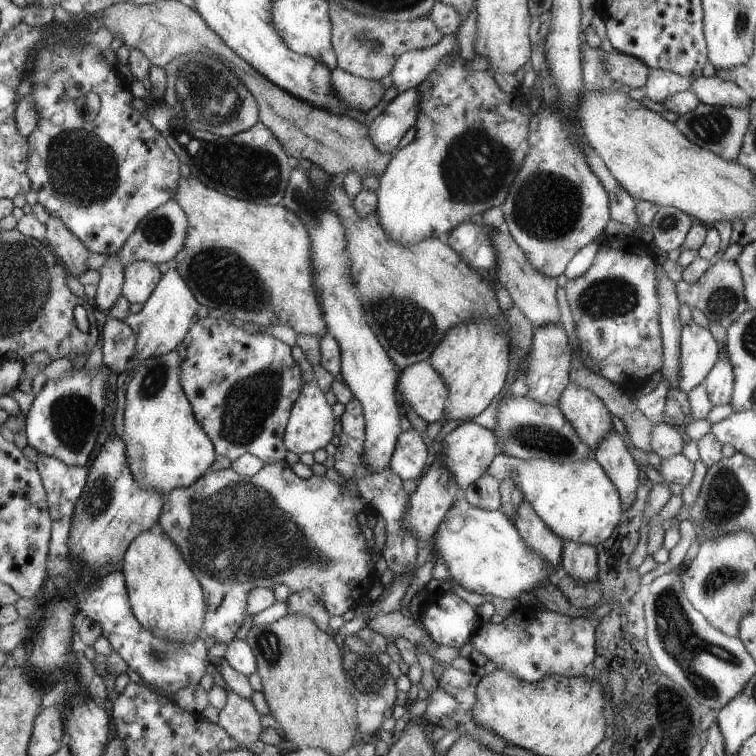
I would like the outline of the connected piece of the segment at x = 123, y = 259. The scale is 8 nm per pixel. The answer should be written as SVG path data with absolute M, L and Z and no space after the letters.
M171 199L163 206L149 213L139 224L136 232L127 240L119 251L119 262L124 268L132 262L147 261L156 265L172 263L184 249L191 228L188 216L184 210Z

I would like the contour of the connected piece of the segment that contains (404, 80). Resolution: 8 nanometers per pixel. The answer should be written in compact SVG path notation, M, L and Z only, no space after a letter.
M450 33L431 48L412 50L401 55L390 72L393 86L399 93L416 89L444 56L452 54L456 46L457 38L454 33Z

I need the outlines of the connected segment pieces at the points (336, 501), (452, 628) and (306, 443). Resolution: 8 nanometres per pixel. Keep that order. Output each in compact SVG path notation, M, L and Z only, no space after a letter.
M277 461L276 463L266 462L262 467L262 470L254 476L240 476L232 467L223 470L210 471L206 476L202 476L198 482L192 484L188 488L177 488L175 491L169 492L164 499L163 512L160 515L159 523L160 528L177 545L179 545L180 552L183 553L184 560L192 566L192 572L198 579L200 586L205 594L206 612L204 617L204 631L210 634L216 643L228 644L232 638L238 637L236 632L242 624L244 624L247 616L247 596L250 594L253 588L264 587L267 589L274 589L277 586L288 586L290 593L297 593L301 590L312 590L316 594L316 598L324 604L324 608L328 610L330 616L342 616L350 610L350 606L354 609L354 606L366 598L368 590L372 588L372 582L374 582L374 562L376 562L376 556L382 555L381 551L368 552L368 546L366 546L366 540L362 536L362 532L358 530L358 520L356 516L362 514L360 510L365 508L366 502L362 502L361 496L356 494L350 494L348 490L344 490L340 484L336 484L335 480L332 480L329 476L317 476L313 475L310 479L302 479L298 477L292 468L286 461Z
M456 593L438 594L436 602L427 608L418 618L425 632L436 644L444 644L454 648L462 648L466 642L481 628L482 620L479 617L478 610L470 606L457 596Z
M297 345L291 348L292 355L299 362L299 368L302 370L304 380L302 392L299 396L295 408L291 409L290 422L286 429L286 447L289 452L294 452L298 456L304 453L314 453L324 448L332 438L334 438L334 426L336 426L336 416L332 412L332 406L324 398L324 392L316 384L314 370L310 366L311 362L307 360L306 354Z

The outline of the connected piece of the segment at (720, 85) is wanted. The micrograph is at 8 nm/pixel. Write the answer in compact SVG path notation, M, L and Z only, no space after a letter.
M699 77L692 82L692 91L706 105L749 109L751 97L734 82L722 77Z

